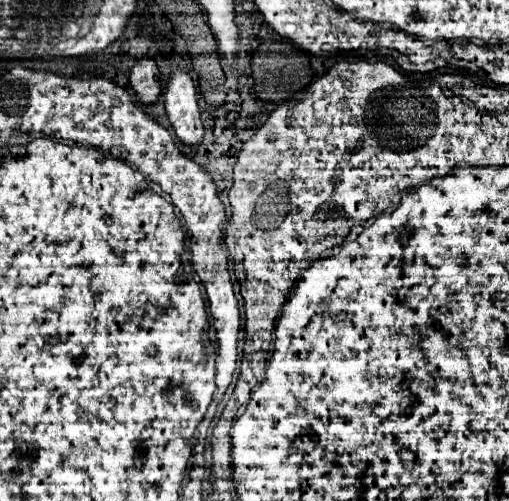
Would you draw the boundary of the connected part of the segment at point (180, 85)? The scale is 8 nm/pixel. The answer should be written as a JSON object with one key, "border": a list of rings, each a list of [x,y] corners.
{"border":[[[174,71],[164,91],[166,113],[176,137],[184,145],[200,145],[204,137],[204,127],[200,121],[200,109],[196,99],[194,81],[186,71]]]}

